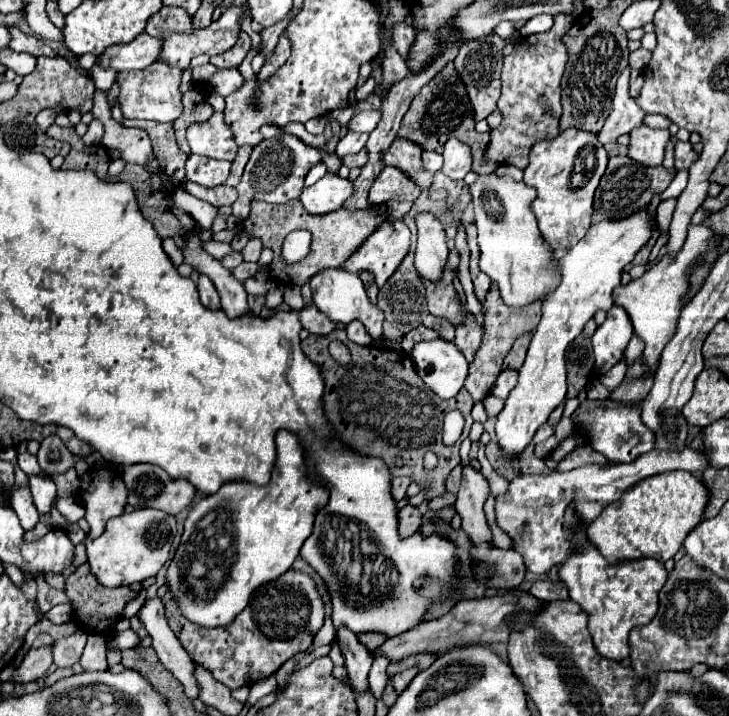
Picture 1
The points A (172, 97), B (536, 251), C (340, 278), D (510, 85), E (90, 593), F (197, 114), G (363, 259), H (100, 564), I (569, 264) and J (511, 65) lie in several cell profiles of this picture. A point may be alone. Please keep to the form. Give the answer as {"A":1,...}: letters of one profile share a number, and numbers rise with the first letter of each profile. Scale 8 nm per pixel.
{"A":1,"B":2,"C":3,"D":4,"E":5,"F":6,"G":7,"H":8,"I":9,"J":4}

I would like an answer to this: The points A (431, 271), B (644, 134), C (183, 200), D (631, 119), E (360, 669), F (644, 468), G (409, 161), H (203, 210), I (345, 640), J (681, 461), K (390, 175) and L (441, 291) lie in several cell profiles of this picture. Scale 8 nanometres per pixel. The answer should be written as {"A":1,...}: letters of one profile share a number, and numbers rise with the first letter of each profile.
{"A":1,"B":2,"C":3,"D":4,"E":5,"F":6,"G":7,"H":3,"I":5,"J":6,"K":8,"L":9}

